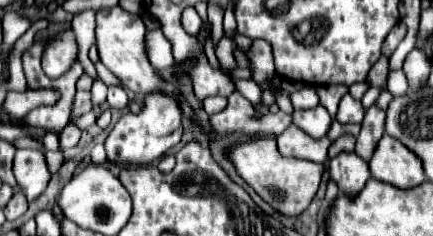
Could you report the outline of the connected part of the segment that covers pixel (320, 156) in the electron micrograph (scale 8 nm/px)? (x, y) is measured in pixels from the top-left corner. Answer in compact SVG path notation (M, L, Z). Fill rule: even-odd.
M293 124L277 136L277 148L283 156L289 158L299 158L299 160L309 160L309 162L317 162L323 164L327 160L327 150L329 150L331 140L325 138L311 138L307 136L307 132L295 128Z

